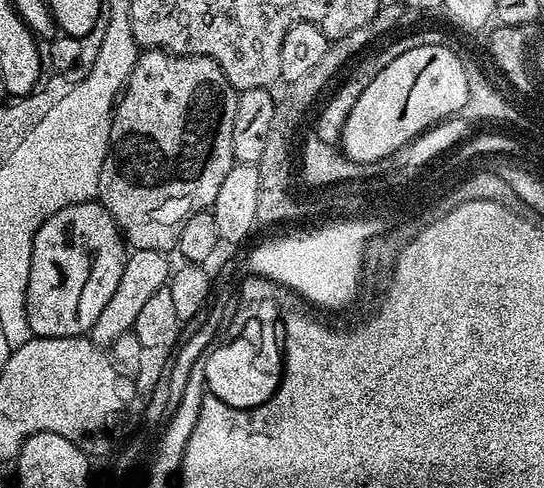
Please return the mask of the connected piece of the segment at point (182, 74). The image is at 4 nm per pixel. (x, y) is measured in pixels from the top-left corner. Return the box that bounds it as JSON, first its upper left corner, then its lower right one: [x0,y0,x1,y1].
[98,49,240,253]

